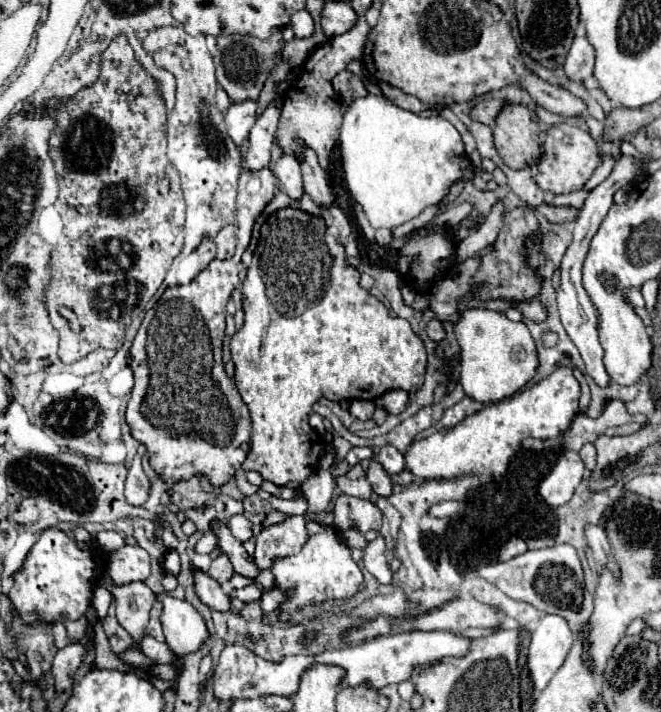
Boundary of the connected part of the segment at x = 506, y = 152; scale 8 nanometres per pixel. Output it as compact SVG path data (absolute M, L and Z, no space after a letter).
M506 104L496 116L494 144L504 164L514 170L538 160L540 130L536 112L522 104Z

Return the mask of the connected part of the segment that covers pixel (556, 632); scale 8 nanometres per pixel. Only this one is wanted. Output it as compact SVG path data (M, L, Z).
M546 614L532 632L528 648L528 668L534 680L534 690L542 692L550 678L558 672L574 642L566 618L558 614Z

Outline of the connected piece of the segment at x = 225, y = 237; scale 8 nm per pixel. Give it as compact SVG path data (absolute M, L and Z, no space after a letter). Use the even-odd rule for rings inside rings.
M226 226L214 238L217 247L216 258L226 260L226 258L234 256L234 252L236 252L236 232L234 230L236 230L236 226Z

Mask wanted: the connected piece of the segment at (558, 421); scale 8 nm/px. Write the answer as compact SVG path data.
M558 368L546 380L534 384L512 398L492 404L454 428L434 432L422 440L412 442L412 446L404 452L406 470L410 470L416 478L452 478L460 474L484 474L488 472L494 478L504 476L510 458L520 448L520 442L528 436L534 438L554 438L568 430L574 416L580 412L578 408L580 386L572 376L570 368Z

